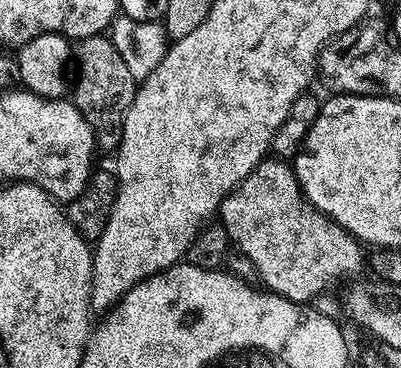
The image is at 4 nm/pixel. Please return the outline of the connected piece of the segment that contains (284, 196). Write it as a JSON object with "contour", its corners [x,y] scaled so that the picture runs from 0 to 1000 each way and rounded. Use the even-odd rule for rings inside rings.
{"contour":[[[661,432],[608,492],[546,557],[544,598],[561,617],[574,663],[631,715],[633,750],[658,764],[678,796],[701,802],[716,818],[776,823],[786,804],[823,764],[885,742],[908,728],[908,668],[885,652],[878,633],[863,633],[825,590],[776,554],[756,527],[733,457],[706,432]]]}

